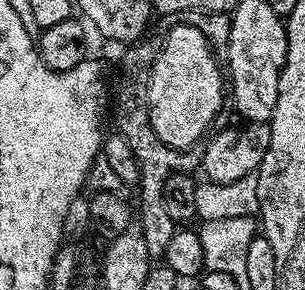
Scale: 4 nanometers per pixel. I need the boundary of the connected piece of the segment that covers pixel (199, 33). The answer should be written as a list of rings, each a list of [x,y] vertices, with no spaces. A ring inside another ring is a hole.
[[[193,24],[175,25],[165,38],[165,46],[163,42],[158,51],[147,87],[149,115],[151,116],[152,130],[156,136],[166,142],[179,142],[182,149],[190,149],[195,146],[221,108],[223,84],[225,85],[222,71],[220,74],[204,32]]]

